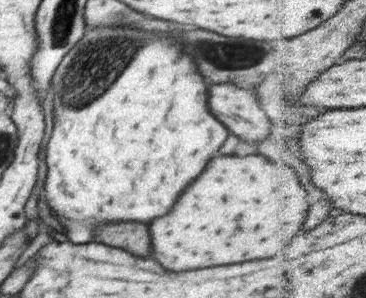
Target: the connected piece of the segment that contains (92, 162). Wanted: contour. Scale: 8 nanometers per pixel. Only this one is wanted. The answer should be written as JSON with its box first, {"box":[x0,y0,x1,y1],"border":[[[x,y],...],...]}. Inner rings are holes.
{"box":[44,26,228,244],"border":[[[87,26],[84,36],[68,51],[53,74],[54,99],[53,116],[54,131],[46,148],[47,175],[44,184],[44,195],[53,215],[65,228],[65,234],[70,242],[84,244],[95,240],[95,230],[100,222],[122,222],[122,220],[136,220],[136,222],[152,222],[174,206],[182,190],[194,182],[206,168],[206,164],[214,158],[214,154],[222,148],[227,140],[228,130],[209,111],[207,105],[207,88],[204,78],[196,72],[194,62],[180,54],[180,48],[170,38],[158,38],[154,32],[140,32],[132,28],[110,28],[110,26]]]}

